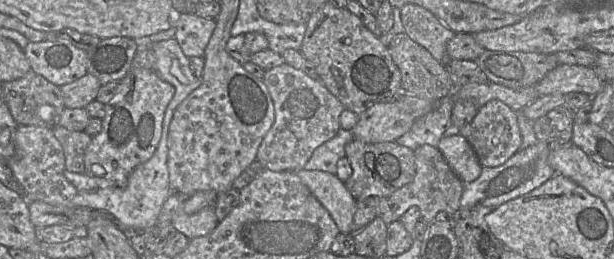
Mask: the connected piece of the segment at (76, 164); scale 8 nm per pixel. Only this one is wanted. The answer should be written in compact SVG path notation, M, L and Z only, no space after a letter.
M60 125L50 128L63 148L65 170L84 173L84 154L92 137L85 131L71 131Z

